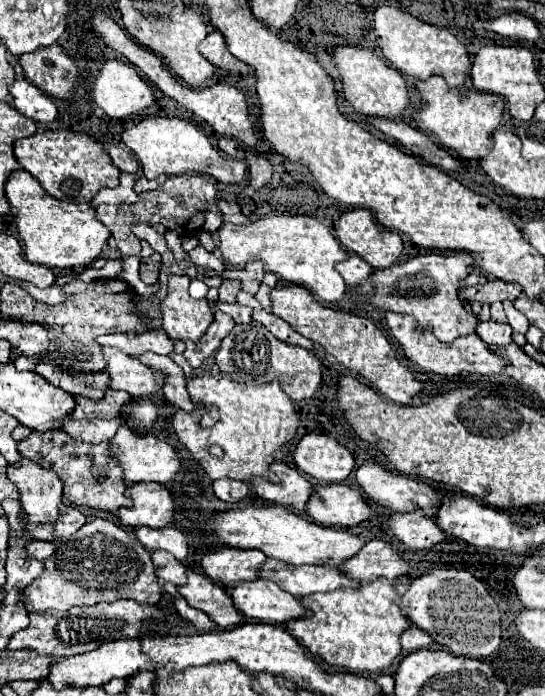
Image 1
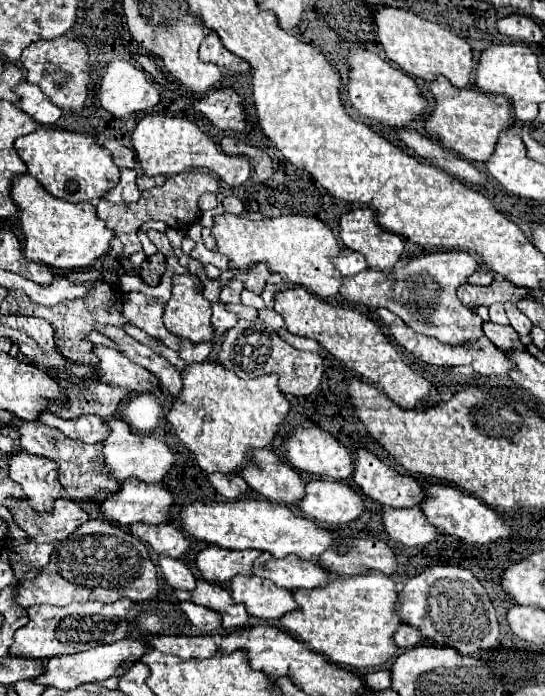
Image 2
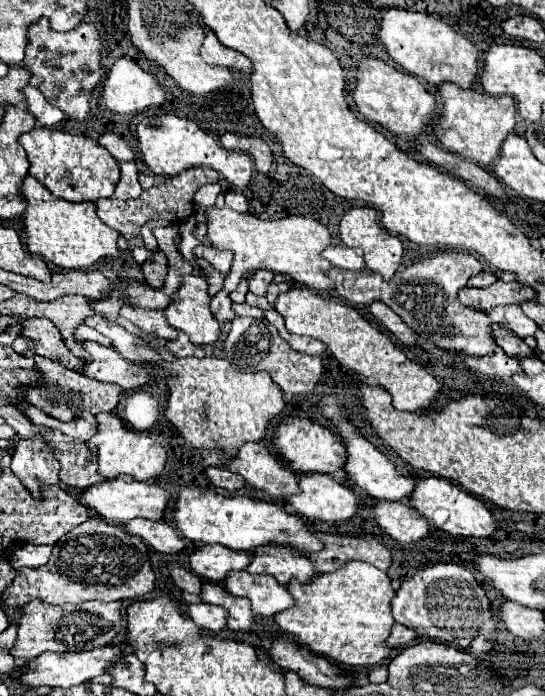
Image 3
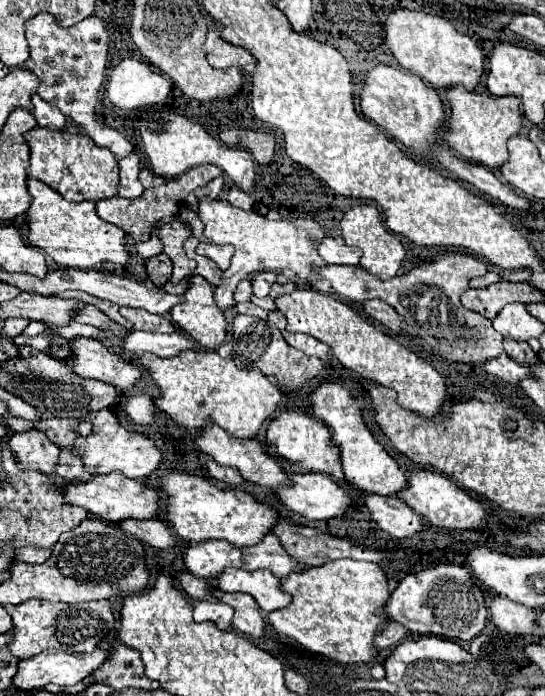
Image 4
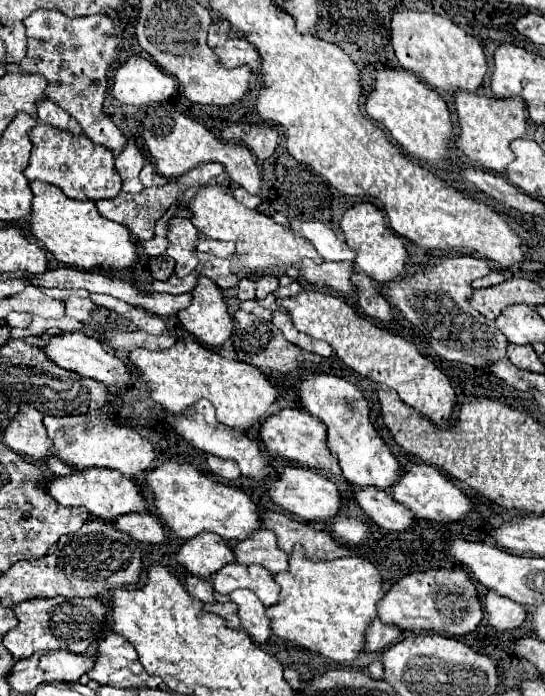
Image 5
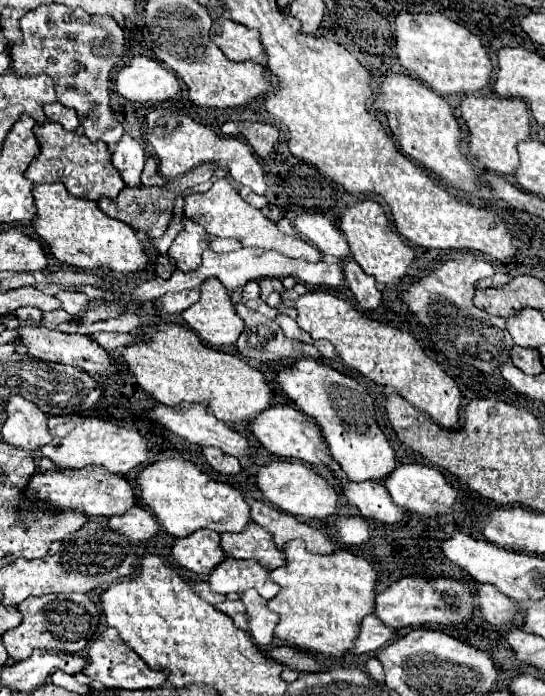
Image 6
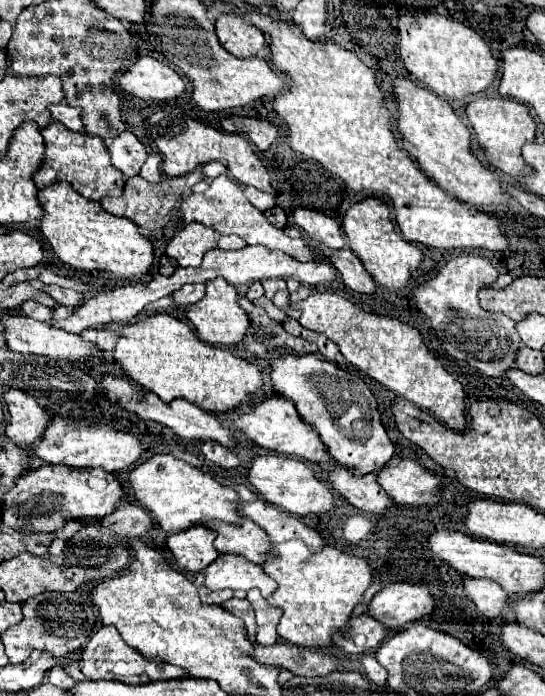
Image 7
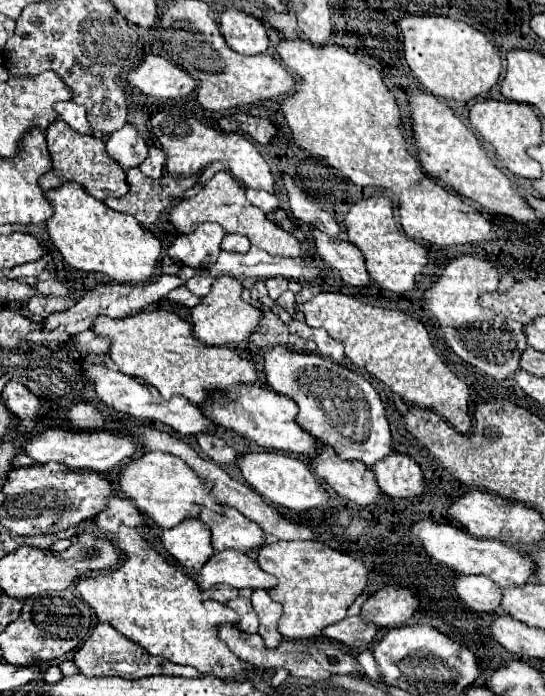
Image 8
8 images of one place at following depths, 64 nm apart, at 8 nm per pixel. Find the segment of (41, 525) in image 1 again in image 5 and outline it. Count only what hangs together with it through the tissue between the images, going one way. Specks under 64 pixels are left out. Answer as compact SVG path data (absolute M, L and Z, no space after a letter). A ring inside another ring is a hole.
M20 404L20 414L10 420L2 440L8 448L16 450L16 454L30 456L34 462L46 462L54 456L50 452L52 440L42 424L42 414L28 404Z

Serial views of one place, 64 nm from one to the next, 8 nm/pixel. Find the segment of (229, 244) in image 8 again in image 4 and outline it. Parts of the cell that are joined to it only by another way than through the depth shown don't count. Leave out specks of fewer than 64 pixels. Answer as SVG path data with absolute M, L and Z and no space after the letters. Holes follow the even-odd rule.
M200 242L198 248L196 248L196 254L210 258L220 268L228 268L230 260L234 256L234 250L232 250L232 246L218 246L218 244L212 244L212 242Z

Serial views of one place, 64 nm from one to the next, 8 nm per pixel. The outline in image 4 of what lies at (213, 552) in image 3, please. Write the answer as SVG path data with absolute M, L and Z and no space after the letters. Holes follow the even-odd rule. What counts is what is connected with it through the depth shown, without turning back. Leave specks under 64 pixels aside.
M206 540L186 550L184 562L194 576L218 578L228 566L242 568L242 550L224 540Z

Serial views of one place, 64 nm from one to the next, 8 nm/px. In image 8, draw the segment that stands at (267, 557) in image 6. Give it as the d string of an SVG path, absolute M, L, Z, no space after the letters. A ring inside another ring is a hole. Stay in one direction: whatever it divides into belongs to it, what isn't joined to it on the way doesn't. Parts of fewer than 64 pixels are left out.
M226 506L222 516L214 514L210 530L212 546L218 552L232 548L242 554L248 554L250 558L256 558L256 550L260 550L260 546L266 544L264 530L230 506Z

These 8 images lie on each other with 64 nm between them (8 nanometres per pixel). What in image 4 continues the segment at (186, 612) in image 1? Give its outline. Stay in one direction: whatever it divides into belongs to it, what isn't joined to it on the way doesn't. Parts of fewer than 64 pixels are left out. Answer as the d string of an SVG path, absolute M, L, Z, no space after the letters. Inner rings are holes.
M196 602L194 604L194 622L214 622L220 630L232 630L230 626L232 616L234 616L234 610L222 602Z

